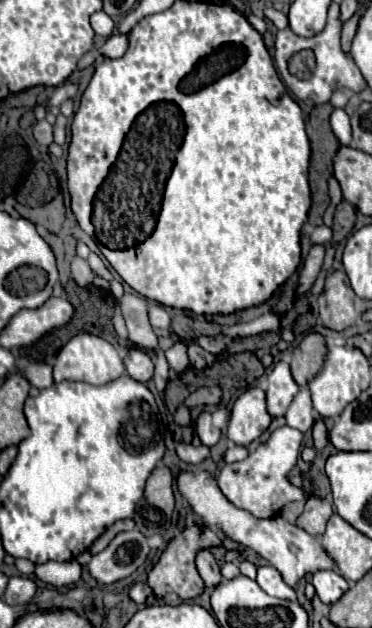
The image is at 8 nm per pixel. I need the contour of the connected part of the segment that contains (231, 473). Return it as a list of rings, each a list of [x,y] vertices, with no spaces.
[[[282,426],[274,430],[268,442],[260,444],[246,460],[226,464],[218,474],[218,486],[222,494],[242,510],[252,512],[256,518],[272,518],[280,512],[280,508],[292,500],[304,500],[300,488],[294,488],[288,482],[288,472],[294,468],[304,434],[296,428]]]

